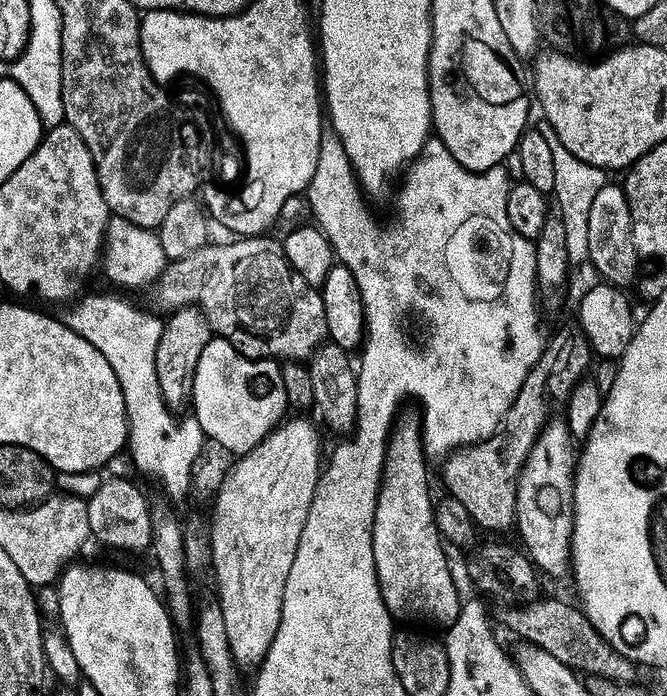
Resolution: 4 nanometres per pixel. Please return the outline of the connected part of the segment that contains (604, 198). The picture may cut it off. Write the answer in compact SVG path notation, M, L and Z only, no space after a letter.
M609 182L594 202L590 213L590 248L589 261L596 267L599 279L611 282L621 290L628 290L637 283L642 272L640 255L636 253L634 238L632 237L632 211L628 201L627 191L620 188L616 182Z

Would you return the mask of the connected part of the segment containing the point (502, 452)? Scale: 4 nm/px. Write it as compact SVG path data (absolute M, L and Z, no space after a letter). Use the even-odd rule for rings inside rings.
M579 327L562 329L547 341L543 358L526 378L524 390L512 403L500 431L481 444L469 444L453 452L443 461L444 484L452 491L451 499L462 502L483 531L504 532L515 525L518 482L530 450L534 450L542 430L553 419L552 411L563 409L581 380L589 375L592 360L594 353Z

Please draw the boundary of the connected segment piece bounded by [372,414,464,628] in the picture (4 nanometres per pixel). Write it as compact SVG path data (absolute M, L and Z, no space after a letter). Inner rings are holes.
M403 415L395 425L392 435L388 441L388 454L384 462L384 478L380 486L380 494L378 500L378 506L375 510L375 522L374 530L372 531L372 541L374 542L374 558L375 558L375 569L378 570L379 589L382 590L383 601L386 602L387 610L393 616L395 621L400 620L416 620L418 618L430 618L434 616L436 623L442 625L442 628L449 628L452 626L458 618L458 614L461 613L464 602L460 600L460 594L450 568L450 562L448 556L444 550L446 549L443 536L440 535L440 531L436 526L436 515L434 499L430 496L430 484L428 482L428 456L424 447L423 441L423 427L421 419L416 415L407 416Z

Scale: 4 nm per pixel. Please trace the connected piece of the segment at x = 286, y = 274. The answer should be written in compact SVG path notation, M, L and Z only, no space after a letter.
M267 235L240 238L230 246L208 245L190 254L190 258L173 260L155 285L154 293L165 313L180 308L198 307L206 314L213 333L228 340L246 358L277 360L280 362L311 361L312 356L329 339L326 306L321 293L306 282L302 274L292 268L279 239L268 240Z

